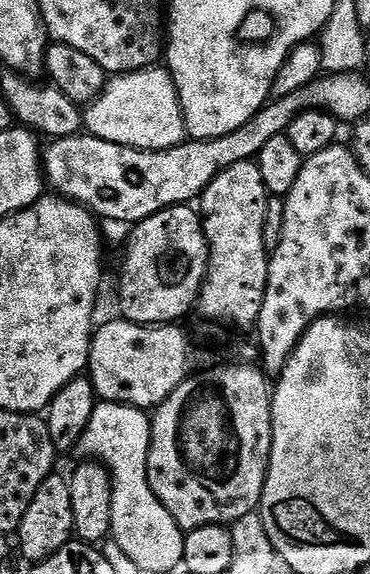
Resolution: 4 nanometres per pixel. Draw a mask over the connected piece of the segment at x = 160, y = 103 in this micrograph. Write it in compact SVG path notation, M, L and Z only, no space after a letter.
M162 66L123 72L107 79L105 88L85 109L84 128L89 135L99 136L101 140L129 148L137 146L148 152L160 152L187 139L174 79Z

